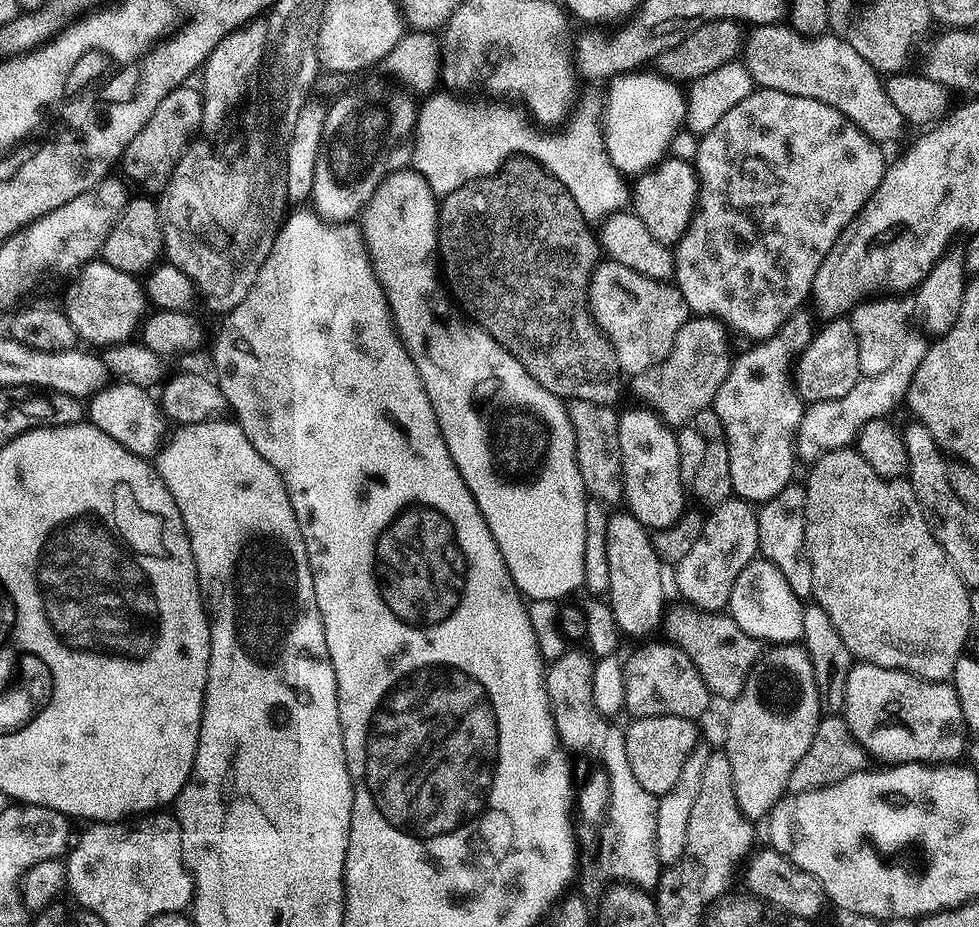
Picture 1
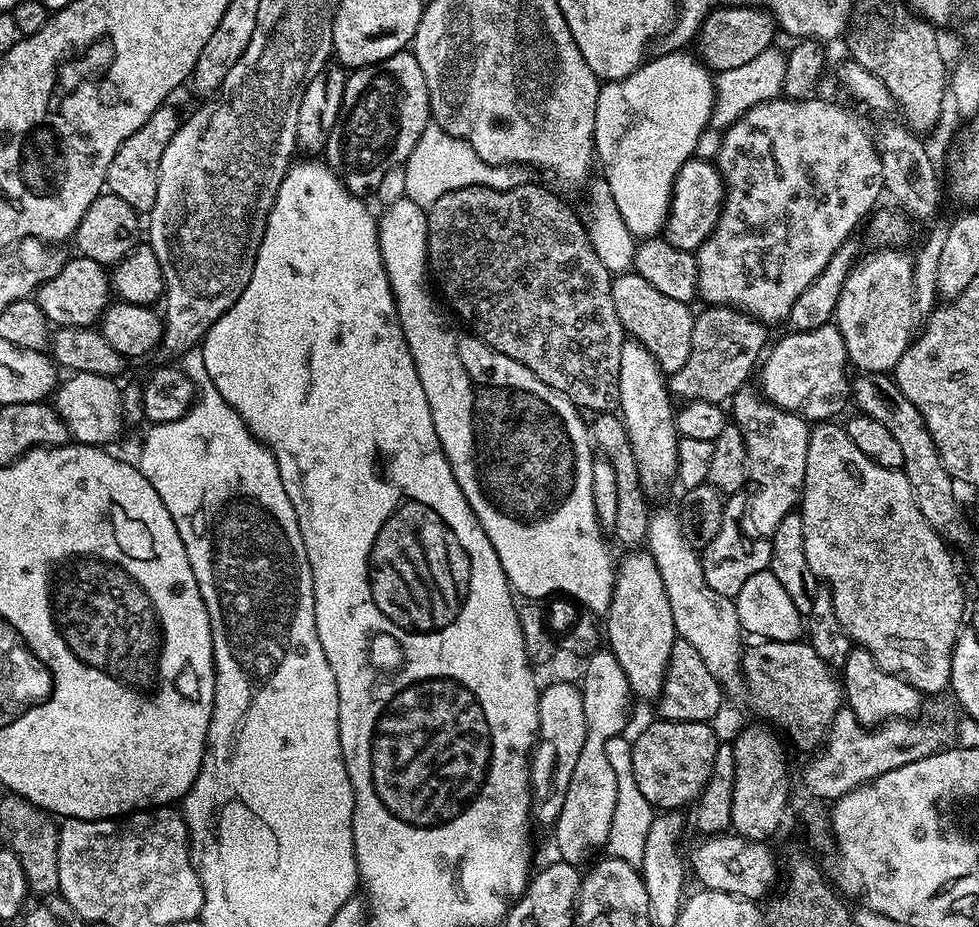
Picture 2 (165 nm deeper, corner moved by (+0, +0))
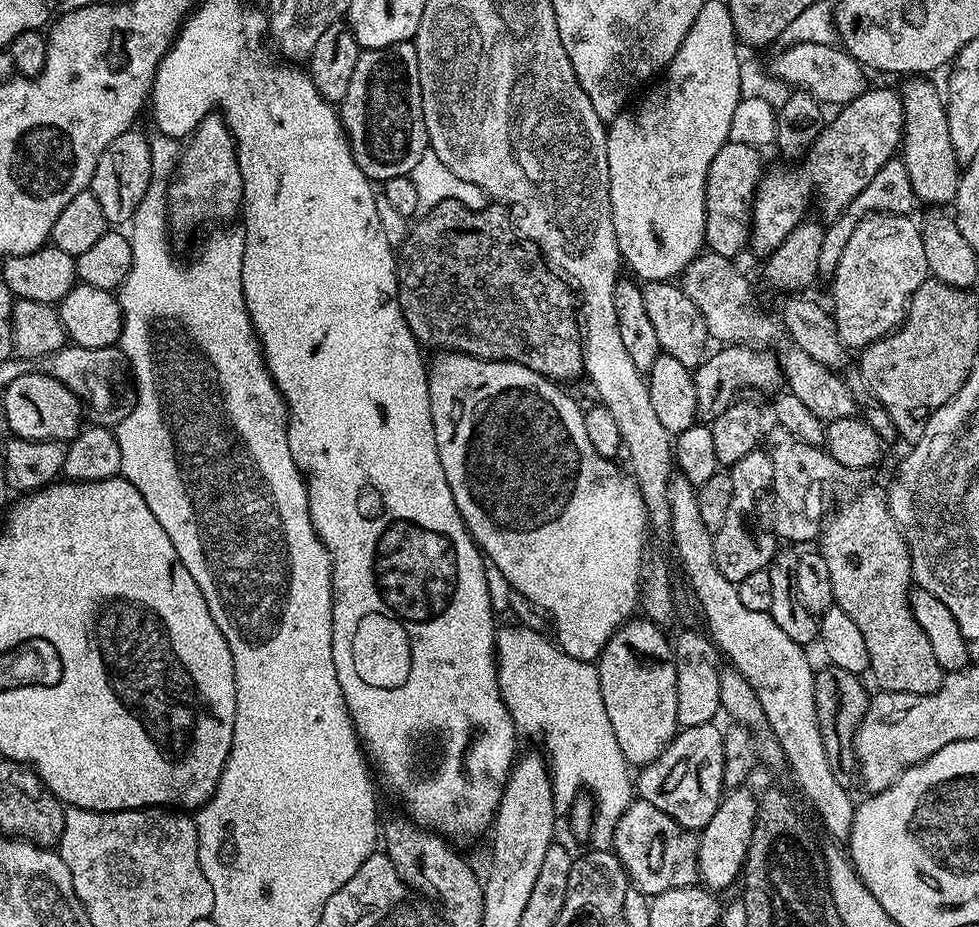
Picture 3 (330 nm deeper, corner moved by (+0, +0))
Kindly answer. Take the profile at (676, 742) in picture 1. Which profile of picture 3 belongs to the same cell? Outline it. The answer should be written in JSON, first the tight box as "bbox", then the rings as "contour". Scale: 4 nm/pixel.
{"bbox":[634,723,726,830],"contour":[[[711,723],[677,731],[676,736],[666,746],[666,750],[662,750],[662,754],[658,754],[654,762],[643,765],[639,769],[640,776],[638,772],[634,780],[634,788],[639,799],[650,802],[650,806],[662,810],[662,814],[674,818],[674,822],[678,822],[683,828],[702,830],[708,825],[710,818],[714,818],[714,810],[718,810],[721,800],[726,795],[722,754],[724,733],[716,727],[715,723]]]}

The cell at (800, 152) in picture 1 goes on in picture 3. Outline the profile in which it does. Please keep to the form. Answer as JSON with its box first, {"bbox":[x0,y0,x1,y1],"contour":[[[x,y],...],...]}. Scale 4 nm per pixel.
{"bbox":[751,87,904,254],"contour":[[[869,87],[837,112],[840,113],[823,125],[810,149],[792,169],[772,168],[761,175],[752,205],[751,251],[771,254],[782,246],[789,234],[805,223],[804,215],[812,204],[812,195],[816,195],[828,218],[839,216],[841,210],[866,190],[870,178],[897,155],[904,134],[904,107],[895,87]]]}

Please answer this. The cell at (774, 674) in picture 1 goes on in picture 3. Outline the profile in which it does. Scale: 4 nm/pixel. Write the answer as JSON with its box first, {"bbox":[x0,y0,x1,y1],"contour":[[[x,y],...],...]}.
{"bbox":[698,787,758,894],"contour":[[[747,787],[731,789],[721,800],[718,810],[714,810],[714,818],[710,818],[708,825],[699,833],[698,876],[703,887],[716,894],[720,894],[723,888],[730,887],[735,880],[737,883],[744,870],[744,860],[748,856],[758,809],[757,797],[752,797],[748,791]]]}

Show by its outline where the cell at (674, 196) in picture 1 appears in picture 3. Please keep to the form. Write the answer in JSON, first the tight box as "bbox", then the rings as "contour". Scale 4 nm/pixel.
{"bbox":[704,142,762,258],"contour":[[[731,142],[714,154],[706,174],[704,195],[704,243],[709,253],[736,258],[743,248],[749,247],[752,205],[762,175],[759,154],[755,147]]]}

